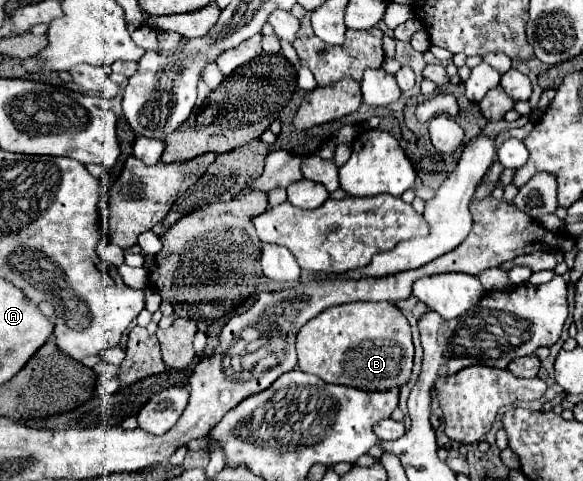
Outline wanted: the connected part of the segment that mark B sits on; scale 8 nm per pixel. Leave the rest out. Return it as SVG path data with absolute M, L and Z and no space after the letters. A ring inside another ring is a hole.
M353 302L323 310L297 334L297 366L325 382L359 390L401 388L413 368L411 328L401 310L391 302Z

